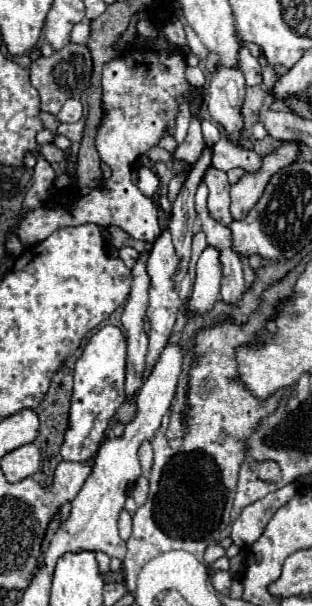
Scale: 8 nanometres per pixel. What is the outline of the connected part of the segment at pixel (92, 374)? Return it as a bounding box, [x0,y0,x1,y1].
[60,324,126,462]

